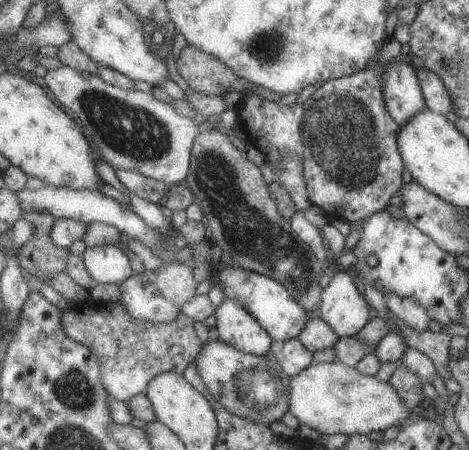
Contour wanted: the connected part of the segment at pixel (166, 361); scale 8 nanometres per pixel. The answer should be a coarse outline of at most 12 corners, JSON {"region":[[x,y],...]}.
{"region":[[69,302],[66,334],[128,402],[185,373],[203,342],[181,312],[149,323],[121,302]]}

